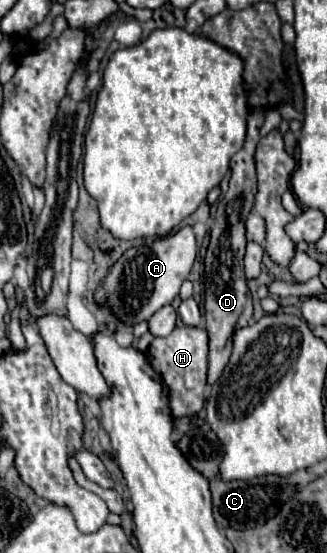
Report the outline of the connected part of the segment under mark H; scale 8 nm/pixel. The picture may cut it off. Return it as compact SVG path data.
M176 327L168 337L154 337L148 359L160 371L170 389L170 409L174 417L194 417L204 407L206 369L208 369L208 333L200 327Z

